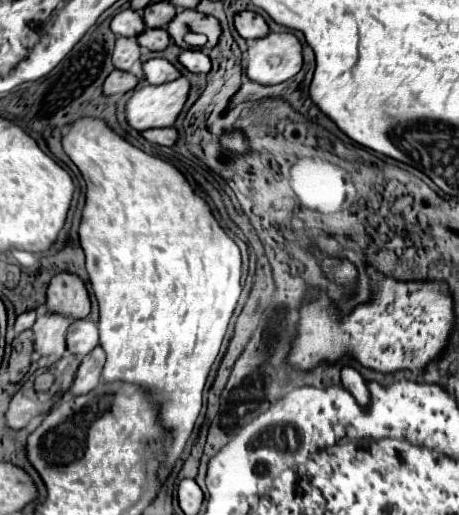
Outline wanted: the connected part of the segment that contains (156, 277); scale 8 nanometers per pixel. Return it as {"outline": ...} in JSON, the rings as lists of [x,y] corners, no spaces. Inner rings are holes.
{"outline":[[[80,117],[70,123],[68,133],[62,135],[62,149],[86,181],[86,203],[78,235],[86,253],[90,283],[100,305],[100,345],[108,357],[102,379],[108,383],[122,379],[148,387],[150,397],[160,405],[158,419],[172,433],[168,459],[160,469],[160,481],[164,481],[192,433],[202,407],[208,371],[220,351],[242,291],[240,249],[220,227],[210,205],[170,161],[130,145],[102,119]]]}

